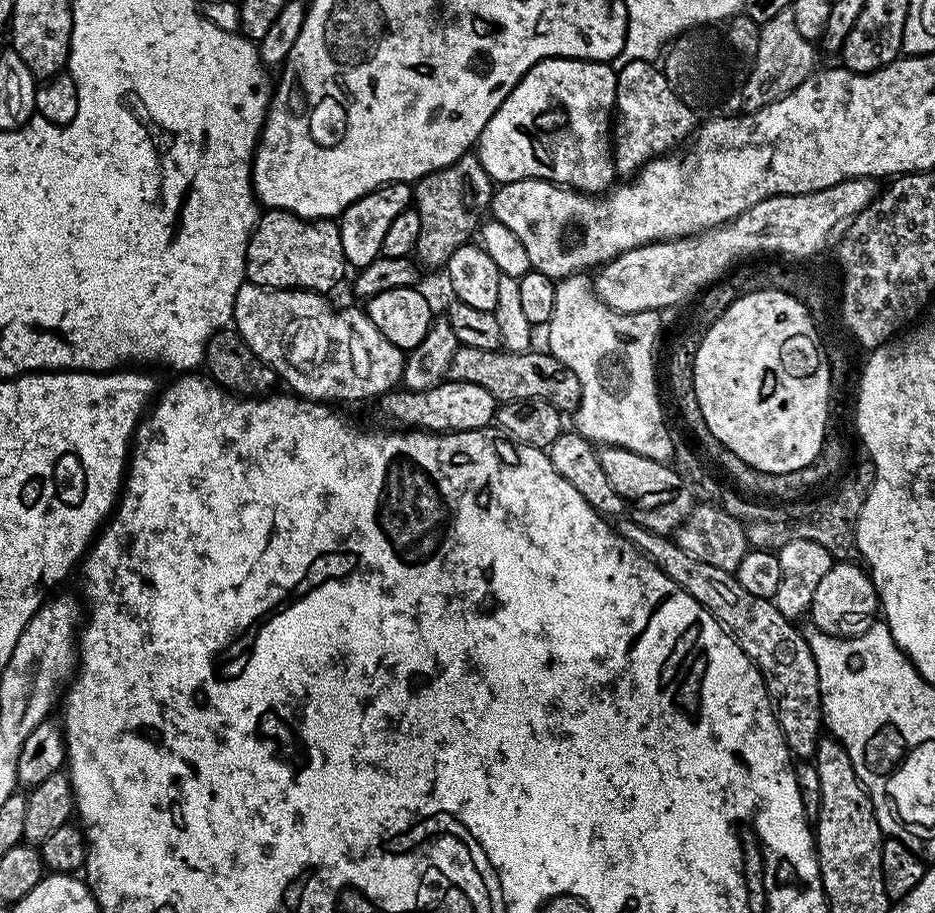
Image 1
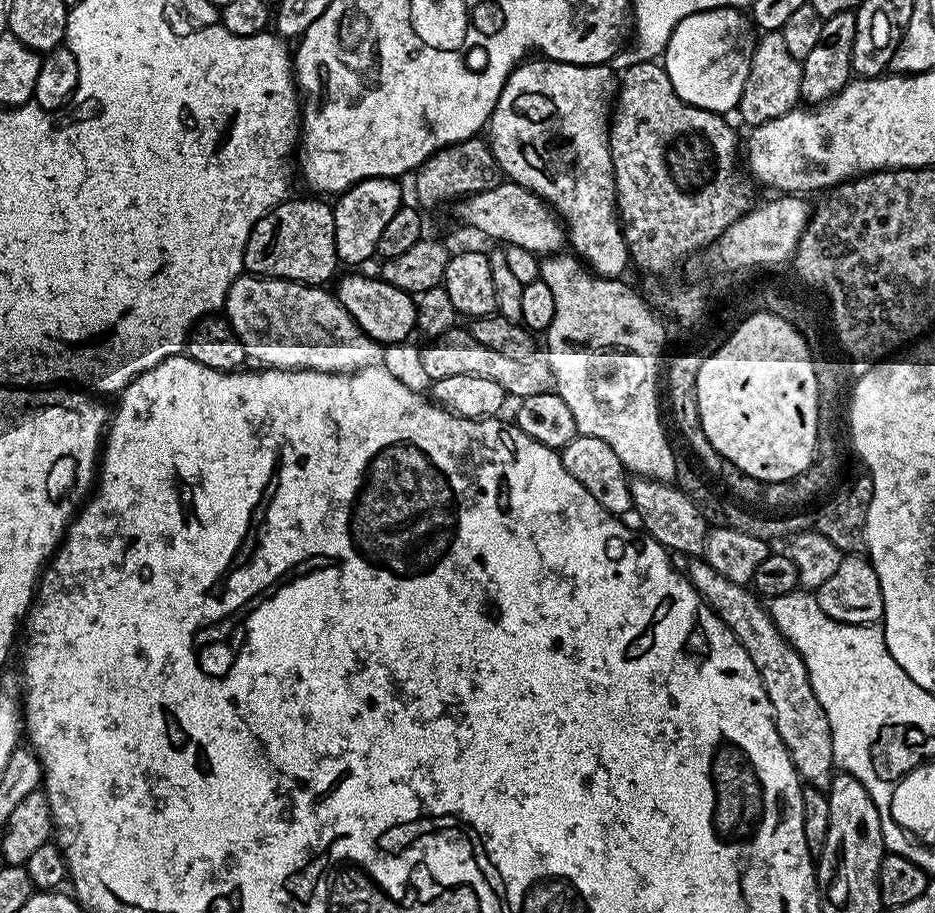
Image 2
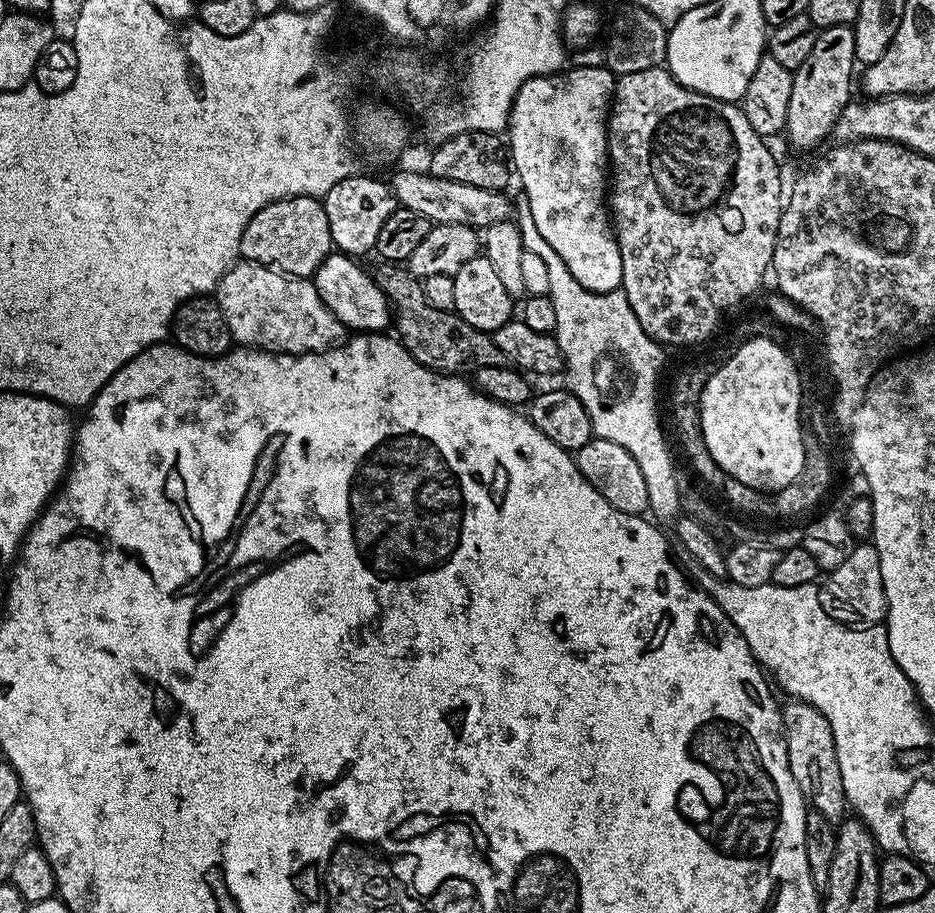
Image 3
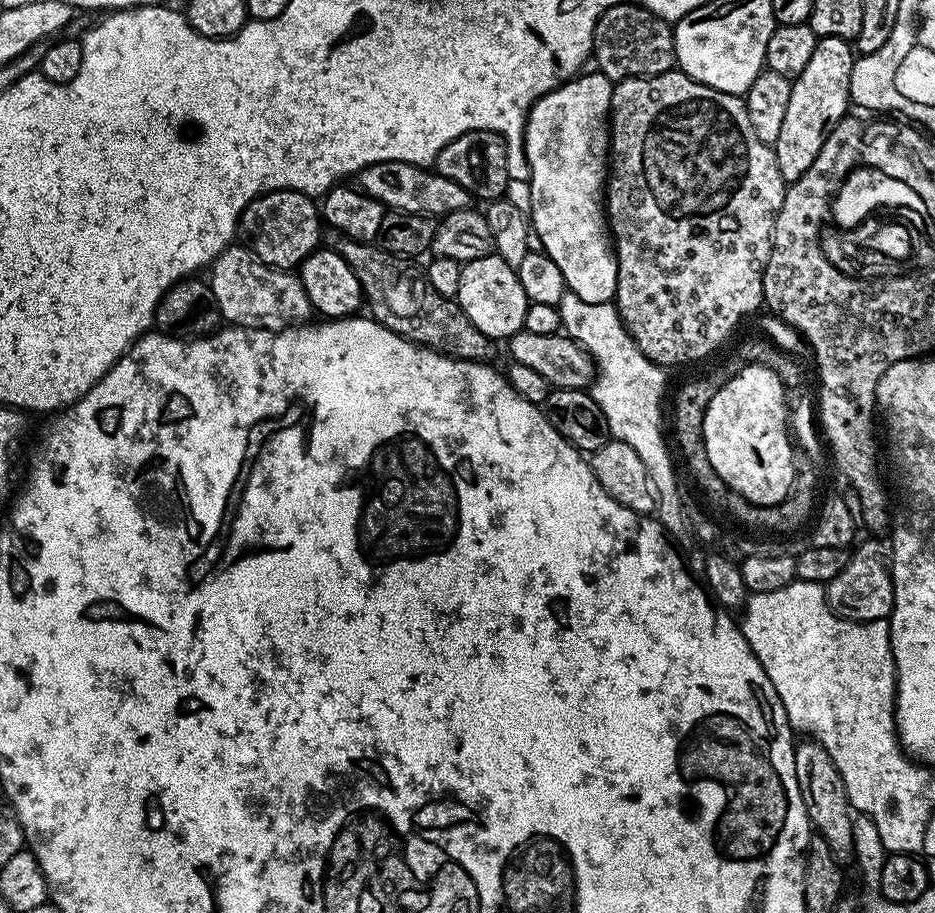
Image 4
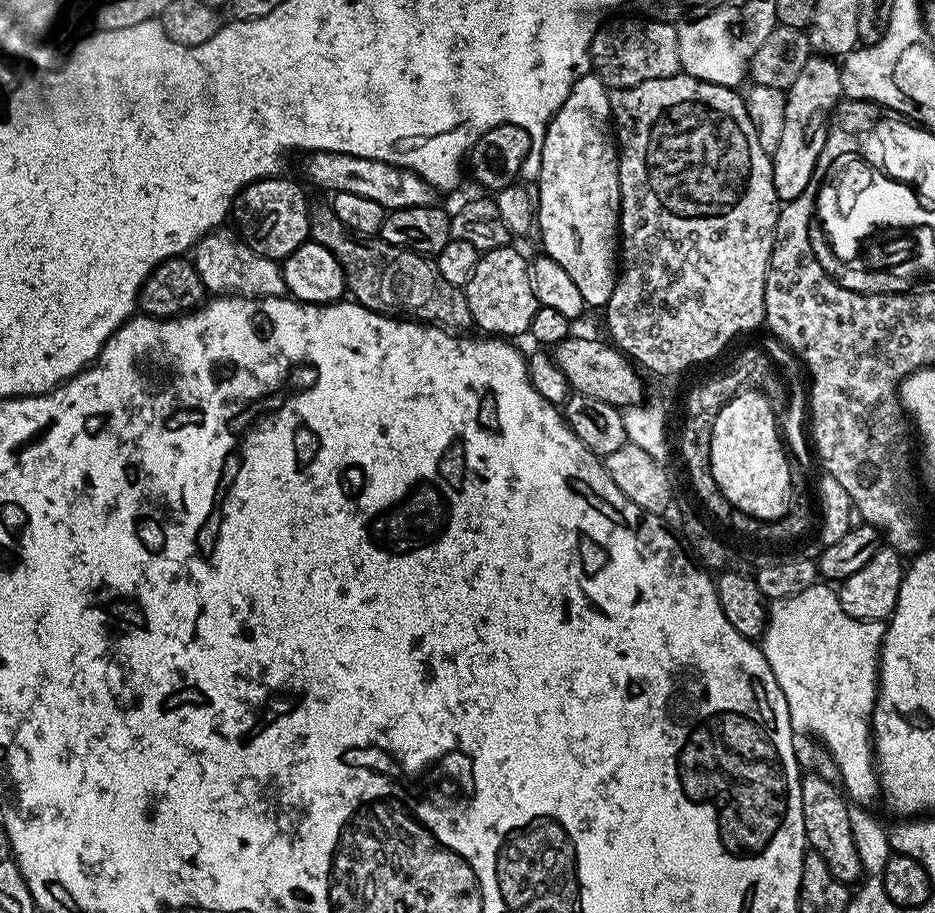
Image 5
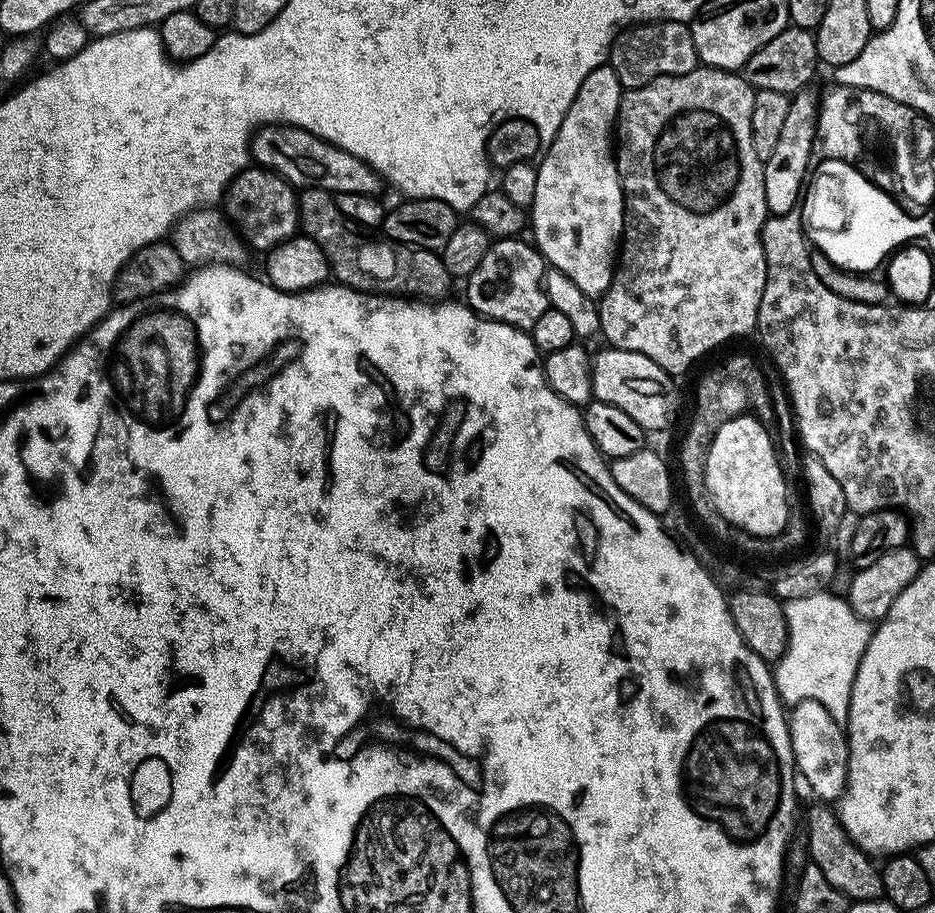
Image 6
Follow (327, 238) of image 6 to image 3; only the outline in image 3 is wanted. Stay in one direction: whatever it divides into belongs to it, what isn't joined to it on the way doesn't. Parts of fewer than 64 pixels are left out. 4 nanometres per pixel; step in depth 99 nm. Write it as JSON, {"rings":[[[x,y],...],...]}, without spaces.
{"rings":[[[384,262],[379,266],[381,268],[374,272],[374,279],[388,299],[394,328],[396,324],[400,331],[398,339],[419,364],[445,374],[460,374],[465,371],[463,368],[475,370],[482,366],[505,366],[502,350],[494,346],[491,335],[470,326],[455,311],[443,312],[430,306],[423,283],[411,276],[407,267],[396,262]]]}

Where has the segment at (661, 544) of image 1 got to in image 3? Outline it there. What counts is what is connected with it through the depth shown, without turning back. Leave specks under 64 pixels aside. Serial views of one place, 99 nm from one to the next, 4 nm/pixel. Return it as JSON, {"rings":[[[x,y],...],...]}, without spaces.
{"rings":[[[792,698],[787,702],[789,704],[785,703],[782,708],[784,741],[788,747],[788,765],[798,782],[800,792],[811,811],[822,814],[833,822],[843,821],[849,811],[848,799],[842,790],[842,770],[838,770],[838,754],[830,722],[826,722],[824,715],[804,700]]]}

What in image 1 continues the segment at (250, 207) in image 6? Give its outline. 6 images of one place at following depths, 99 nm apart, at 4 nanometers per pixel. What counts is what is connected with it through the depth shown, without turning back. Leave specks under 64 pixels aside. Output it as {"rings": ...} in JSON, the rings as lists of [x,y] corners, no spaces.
{"rings":[[[275,210],[265,211],[257,219],[244,259],[244,274],[249,284],[263,288],[302,288],[321,294],[331,293],[331,288],[343,278],[344,268],[342,234],[335,219],[304,220],[292,212]]]}

